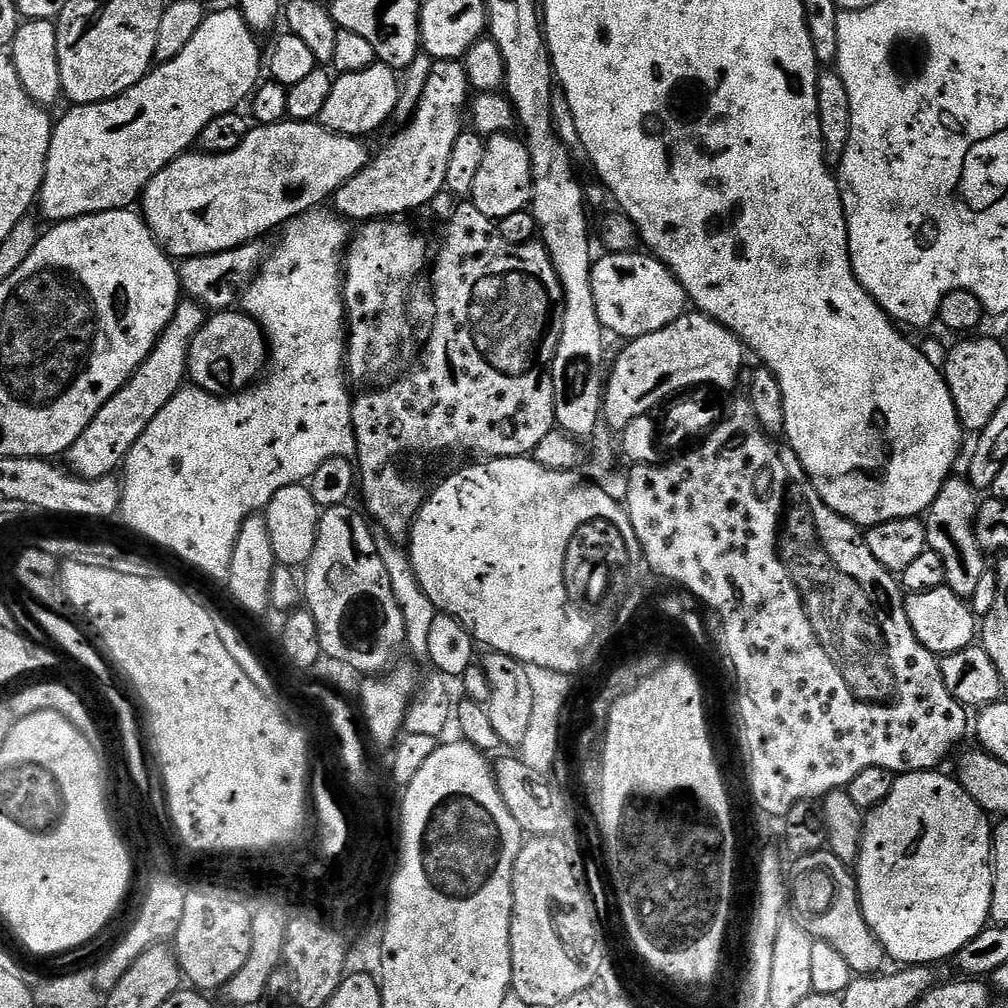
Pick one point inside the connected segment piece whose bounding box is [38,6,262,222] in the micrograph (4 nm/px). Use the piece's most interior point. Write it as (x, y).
(101, 157)

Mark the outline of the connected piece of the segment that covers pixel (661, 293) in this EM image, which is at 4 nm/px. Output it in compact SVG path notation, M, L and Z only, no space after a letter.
M643 251L614 252L604 254L593 263L592 289L594 290L594 306L598 306L598 322L602 322L605 333L621 336L621 341L637 340L646 334L654 334L654 330L662 330L689 311L690 301L686 290L674 278L667 266L651 254Z

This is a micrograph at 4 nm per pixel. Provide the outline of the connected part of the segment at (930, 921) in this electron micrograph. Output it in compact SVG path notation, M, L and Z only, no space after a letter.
M943 771L905 772L897 775L892 781L890 794L886 794L886 802L867 813L864 822L864 841L860 848L860 858L854 865L856 890L860 893L862 914L870 926L870 930L878 938L878 942L886 950L889 961L897 960L900 966L939 965L939 960L951 961L956 953L971 942L990 924L990 902L992 901L992 833L993 825L988 825L989 813L979 808L970 798L970 794L959 782L959 779L943 776Z

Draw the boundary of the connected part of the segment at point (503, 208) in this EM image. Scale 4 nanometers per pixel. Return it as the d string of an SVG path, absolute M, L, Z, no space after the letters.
M512 134L489 136L482 167L474 178L474 190L470 202L482 214L494 222L506 218L506 214L518 214L529 207L532 199L532 163L528 157L528 145Z

